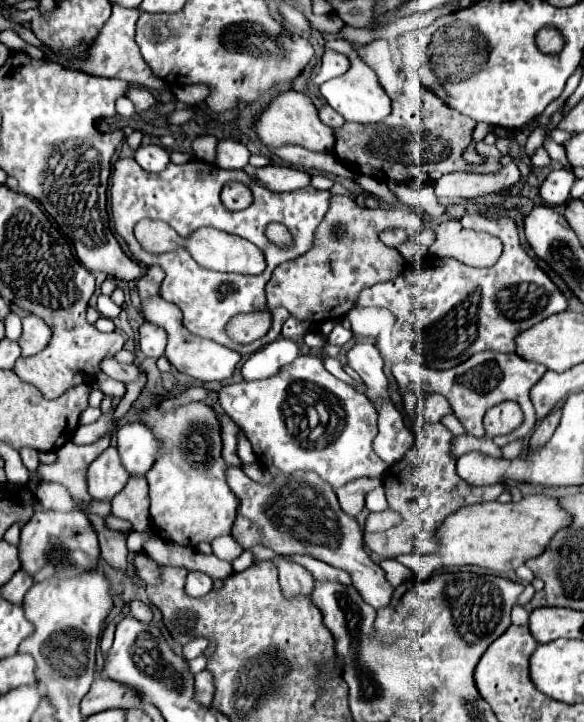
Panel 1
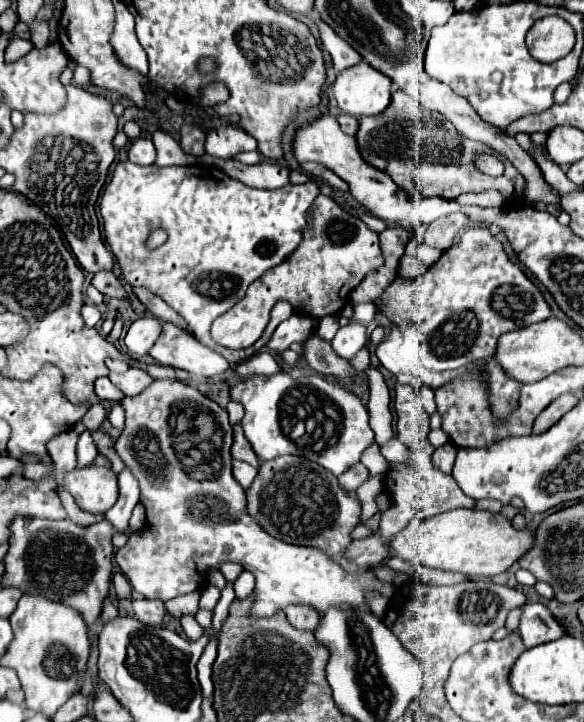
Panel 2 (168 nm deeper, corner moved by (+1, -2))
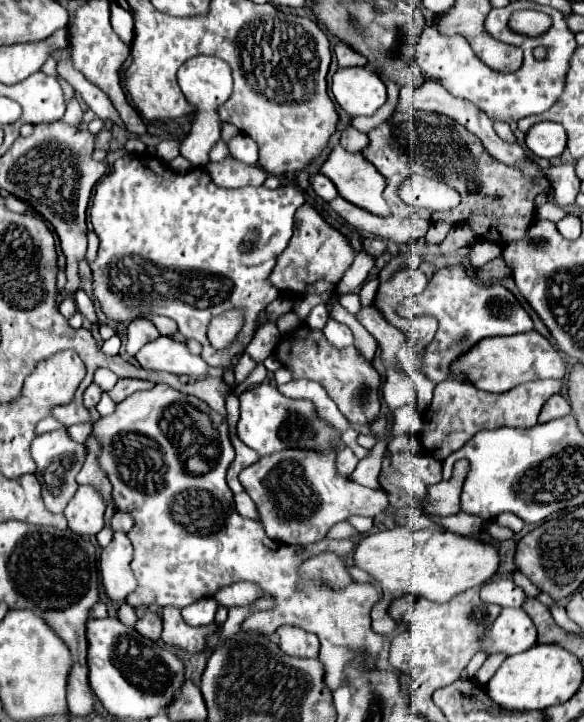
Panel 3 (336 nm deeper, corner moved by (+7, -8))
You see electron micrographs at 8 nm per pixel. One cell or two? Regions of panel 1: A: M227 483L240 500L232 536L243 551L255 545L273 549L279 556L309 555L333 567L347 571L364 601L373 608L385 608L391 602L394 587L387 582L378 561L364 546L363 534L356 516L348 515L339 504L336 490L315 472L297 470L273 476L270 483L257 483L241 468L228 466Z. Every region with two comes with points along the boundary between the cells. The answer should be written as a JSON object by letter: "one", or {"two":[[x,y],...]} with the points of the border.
{"A":"one"}

